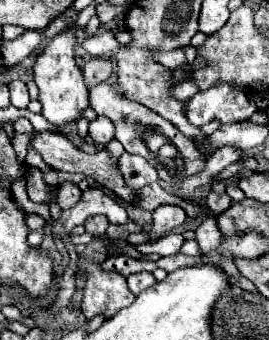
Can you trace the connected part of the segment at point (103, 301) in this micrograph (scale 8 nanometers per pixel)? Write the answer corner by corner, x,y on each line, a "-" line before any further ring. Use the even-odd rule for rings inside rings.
88,263
82,299
82,313
88,321
96,315
110,319
126,305
132,305
132,301
134,295
126,285
124,275
106,273
96,263

